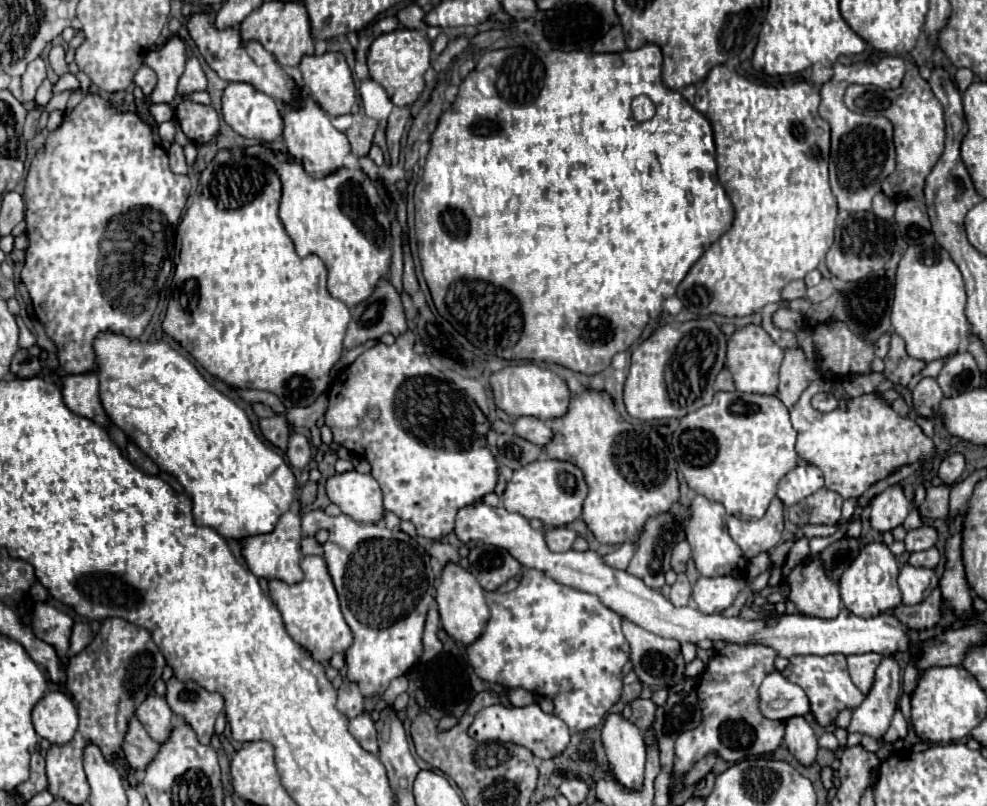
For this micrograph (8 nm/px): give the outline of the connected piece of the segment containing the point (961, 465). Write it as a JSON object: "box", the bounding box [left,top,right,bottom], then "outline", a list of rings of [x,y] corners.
{"box":[938,454,966,484],"outline":[[[952,454],[952,456],[946,456],[940,464],[940,470],[938,470],[938,476],[944,484],[952,484],[956,482],[962,472],[966,468],[966,462],[964,462],[964,456],[962,454]]]}

